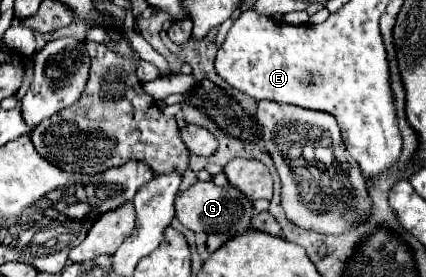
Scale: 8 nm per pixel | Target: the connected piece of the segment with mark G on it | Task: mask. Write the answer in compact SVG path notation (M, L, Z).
M197 181L189 189L177 195L175 199L175 217L183 227L195 233L229 233L239 235L249 229L249 221L253 217L253 207L243 193L233 189L231 185L217 187L213 181Z

